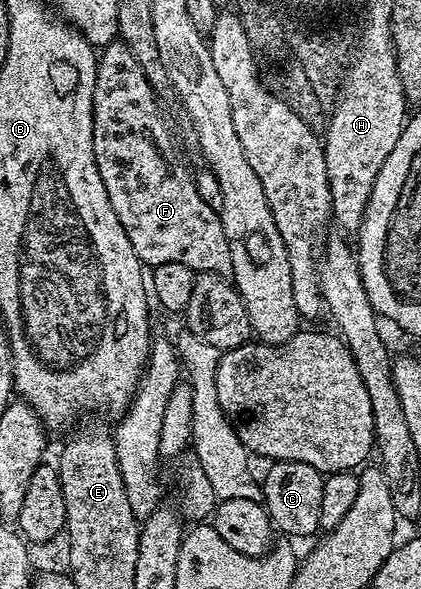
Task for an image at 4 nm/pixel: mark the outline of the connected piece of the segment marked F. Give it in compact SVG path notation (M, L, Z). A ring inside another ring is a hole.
M119 40L99 51L94 80L94 160L98 164L98 172L102 176L102 184L106 188L106 196L110 196L110 208L114 208L114 216L118 216L118 224L126 228L126 236L130 236L130 244L134 244L134 252L140 257L145 267L158 264L186 264L197 272L211 272L221 276L232 273L230 260L230 244L226 240L226 232L222 228L219 213L202 196L198 196L198 188L193 171L184 167L180 154L176 151L176 142L168 131L168 122L156 103L157 91L153 90L150 80L146 80L146 72L142 72L142 64L134 60L130 48Z

